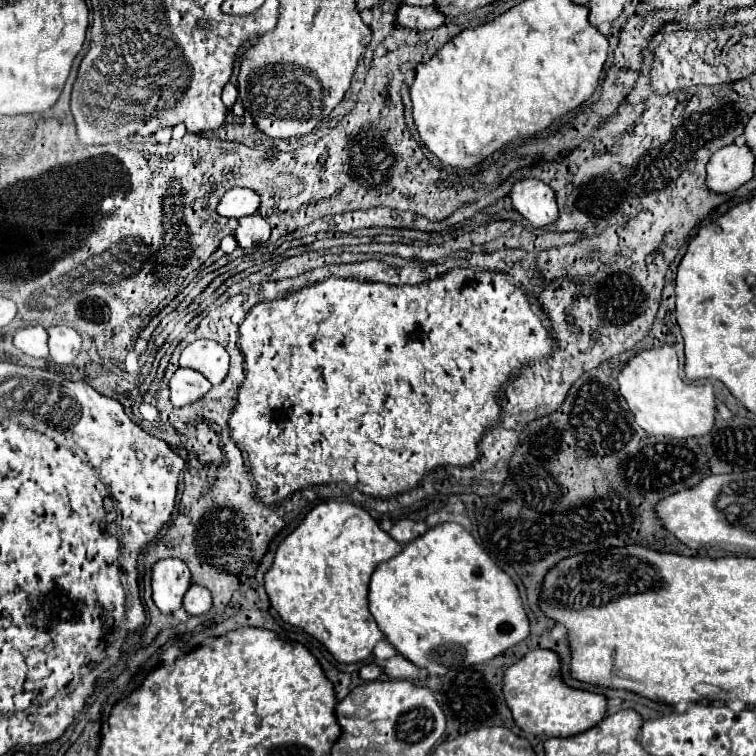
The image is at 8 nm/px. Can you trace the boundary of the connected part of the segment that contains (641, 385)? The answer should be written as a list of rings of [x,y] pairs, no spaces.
[[[669,344],[639,350],[625,362],[617,376],[619,392],[629,404],[635,422],[649,434],[663,434],[673,438],[705,436],[713,428],[715,396],[711,384],[687,384],[679,378],[677,354]]]

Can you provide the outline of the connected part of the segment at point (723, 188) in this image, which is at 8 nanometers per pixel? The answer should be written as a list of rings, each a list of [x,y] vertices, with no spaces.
[[[729,144],[707,162],[707,186],[713,192],[731,192],[753,178],[755,154],[747,144]]]

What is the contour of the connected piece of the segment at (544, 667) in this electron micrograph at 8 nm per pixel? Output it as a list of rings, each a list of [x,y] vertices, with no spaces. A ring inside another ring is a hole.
[[[533,650],[509,666],[503,674],[503,694],[515,724],[523,732],[531,732],[541,738],[575,736],[585,732],[601,722],[607,710],[605,696],[569,688],[561,680],[559,656],[551,650]]]

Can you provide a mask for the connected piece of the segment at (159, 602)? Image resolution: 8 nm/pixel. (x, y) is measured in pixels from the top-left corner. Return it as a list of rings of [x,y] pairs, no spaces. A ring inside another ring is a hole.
[[[177,558],[157,560],[151,566],[151,588],[153,588],[155,606],[163,614],[171,614],[173,610],[181,608],[189,582],[191,582],[191,574],[185,562]]]

